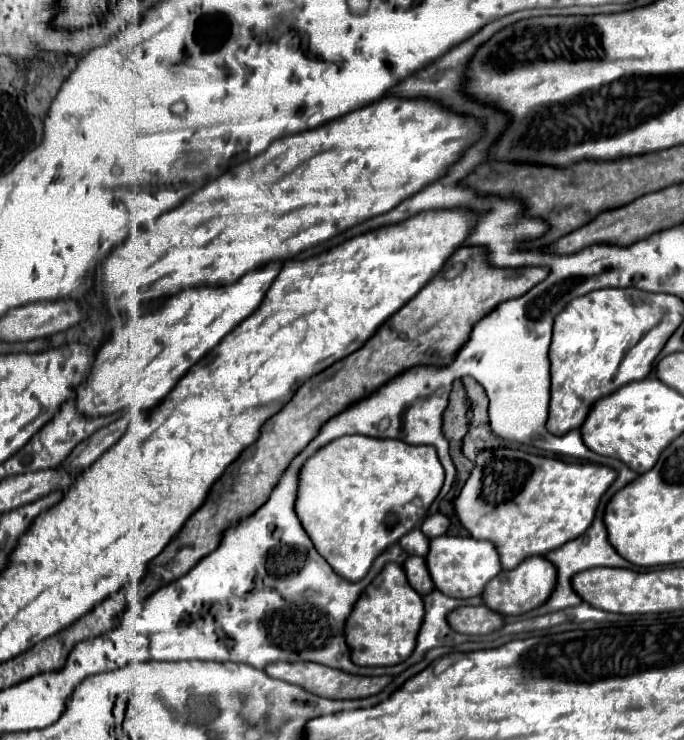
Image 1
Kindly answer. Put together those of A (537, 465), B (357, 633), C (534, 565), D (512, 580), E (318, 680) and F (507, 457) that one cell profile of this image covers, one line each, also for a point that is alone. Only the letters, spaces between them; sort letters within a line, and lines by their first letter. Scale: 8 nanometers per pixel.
A F
B
C D
E

